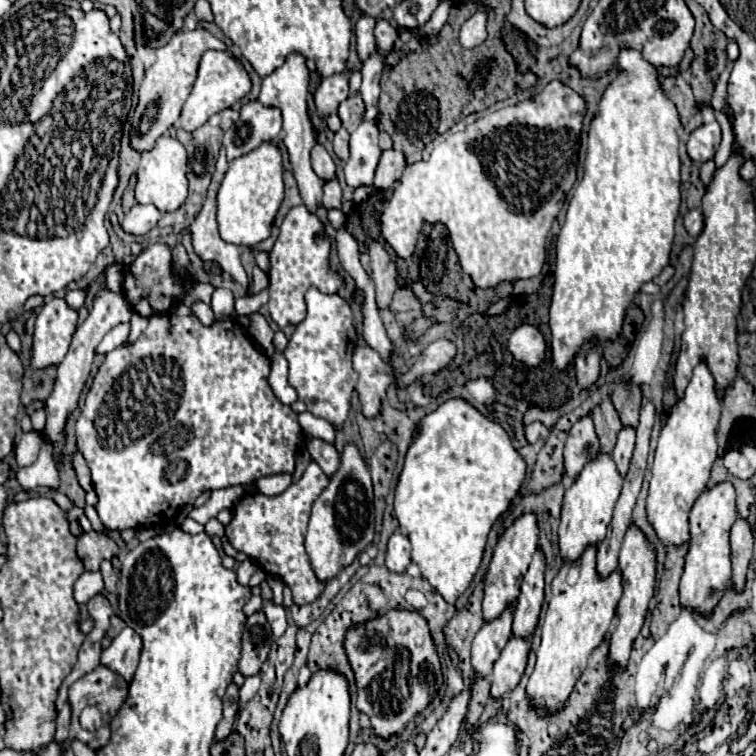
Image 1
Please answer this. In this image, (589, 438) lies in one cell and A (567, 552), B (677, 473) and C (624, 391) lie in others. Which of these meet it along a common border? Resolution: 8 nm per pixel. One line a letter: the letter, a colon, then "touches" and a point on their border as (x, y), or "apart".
A: touches (586, 464)
B: apart
C: apart

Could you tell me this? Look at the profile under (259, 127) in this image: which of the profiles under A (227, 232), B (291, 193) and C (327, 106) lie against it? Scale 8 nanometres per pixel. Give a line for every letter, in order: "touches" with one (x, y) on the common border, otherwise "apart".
A: touches (250, 151)
B: apart
C: apart

